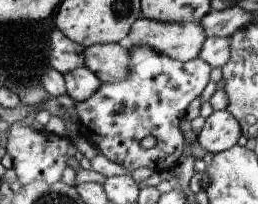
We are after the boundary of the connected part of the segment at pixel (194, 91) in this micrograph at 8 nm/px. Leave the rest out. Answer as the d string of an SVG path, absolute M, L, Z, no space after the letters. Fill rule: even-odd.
M129 38L119 43L129 52L129 72L119 82L101 83L91 98L74 101L81 127L102 154L131 171L146 167L156 172L173 172L185 162L187 150L179 124L187 106L199 98L209 84L213 68L199 57L187 62L173 60L147 44L135 46ZM145 138L155 138L155 146L143 149L141 142Z

